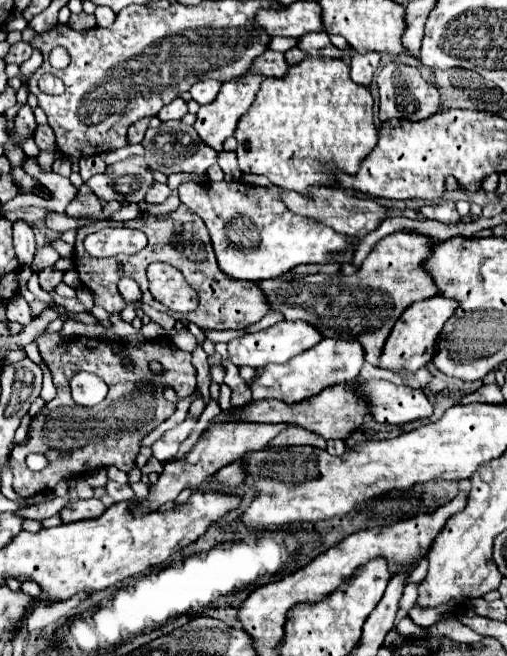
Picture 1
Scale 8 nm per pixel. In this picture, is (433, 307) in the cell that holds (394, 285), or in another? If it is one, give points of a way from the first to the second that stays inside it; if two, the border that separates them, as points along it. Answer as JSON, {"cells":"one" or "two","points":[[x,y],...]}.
{"cells":"two","points":[[393,327],[409,305],[438,295]]}

